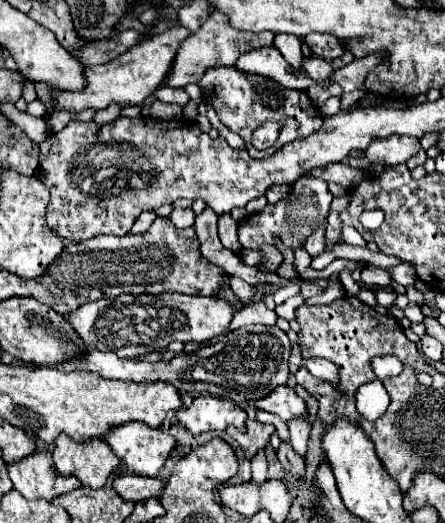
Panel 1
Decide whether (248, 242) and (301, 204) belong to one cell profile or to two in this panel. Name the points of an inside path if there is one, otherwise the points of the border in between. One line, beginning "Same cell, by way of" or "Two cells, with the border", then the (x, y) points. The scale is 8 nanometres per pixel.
Same cell, by way of (246, 232), (286, 224)

